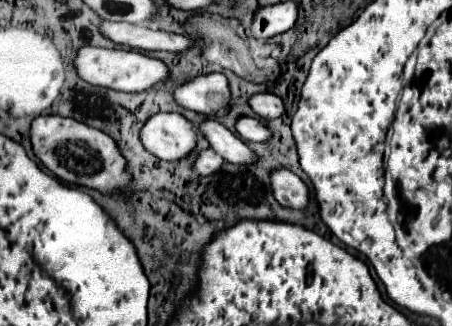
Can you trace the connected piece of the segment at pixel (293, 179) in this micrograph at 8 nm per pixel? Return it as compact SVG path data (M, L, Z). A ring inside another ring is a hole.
M278 169L272 173L272 189L274 197L282 207L290 209L306 209L308 207L308 187L306 183L290 173L288 169Z

